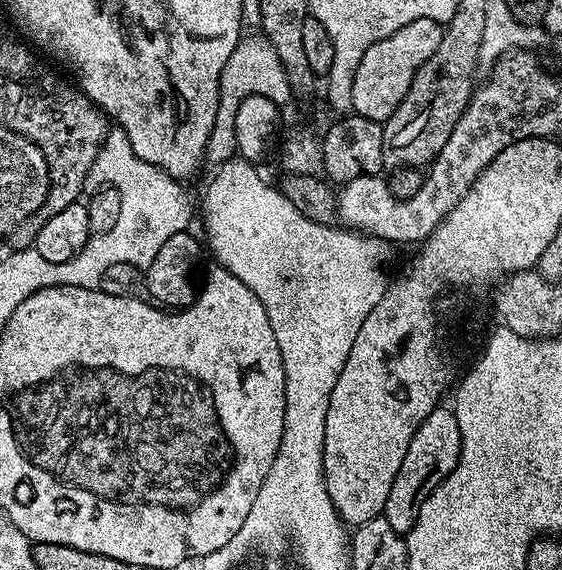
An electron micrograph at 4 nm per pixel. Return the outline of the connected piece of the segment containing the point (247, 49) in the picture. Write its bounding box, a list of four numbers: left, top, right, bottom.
[208,35,289,166]

